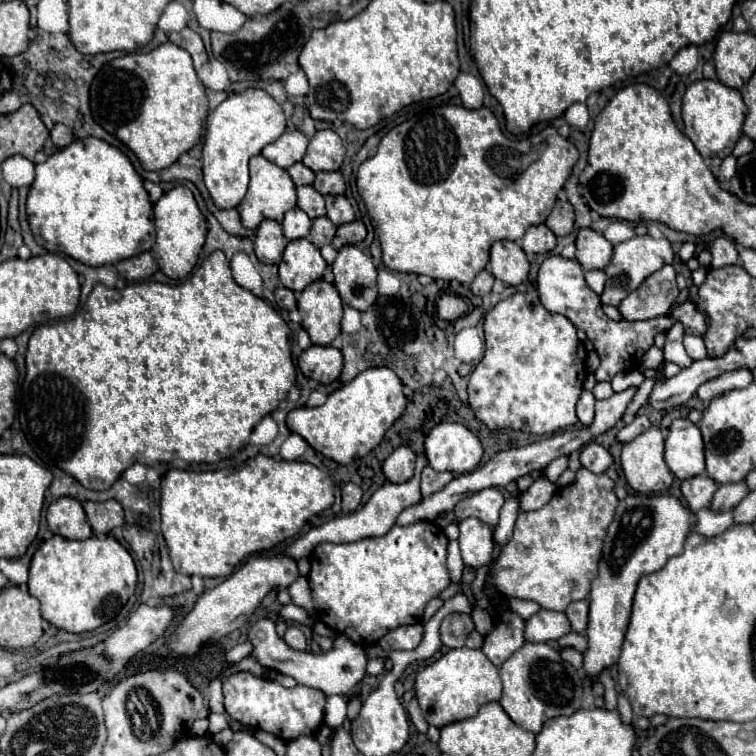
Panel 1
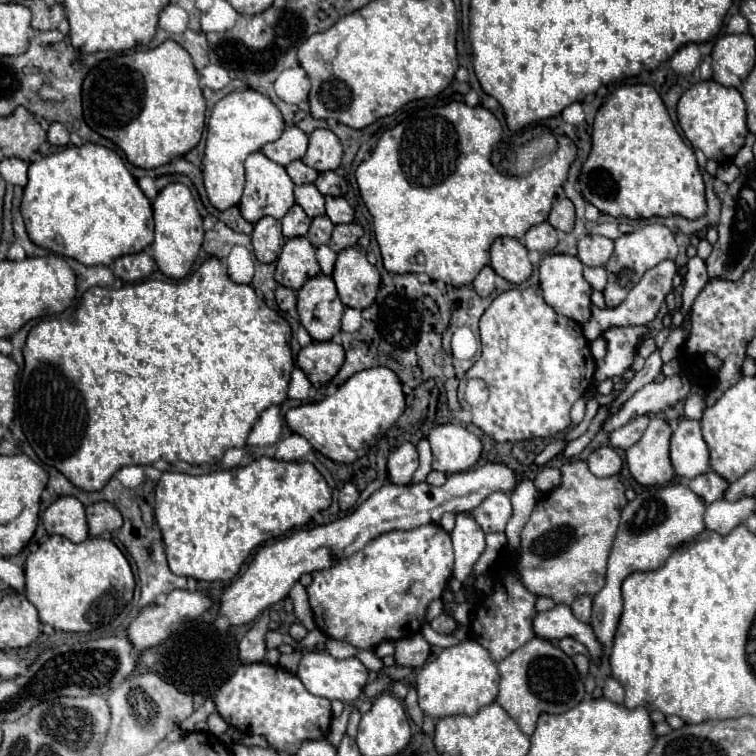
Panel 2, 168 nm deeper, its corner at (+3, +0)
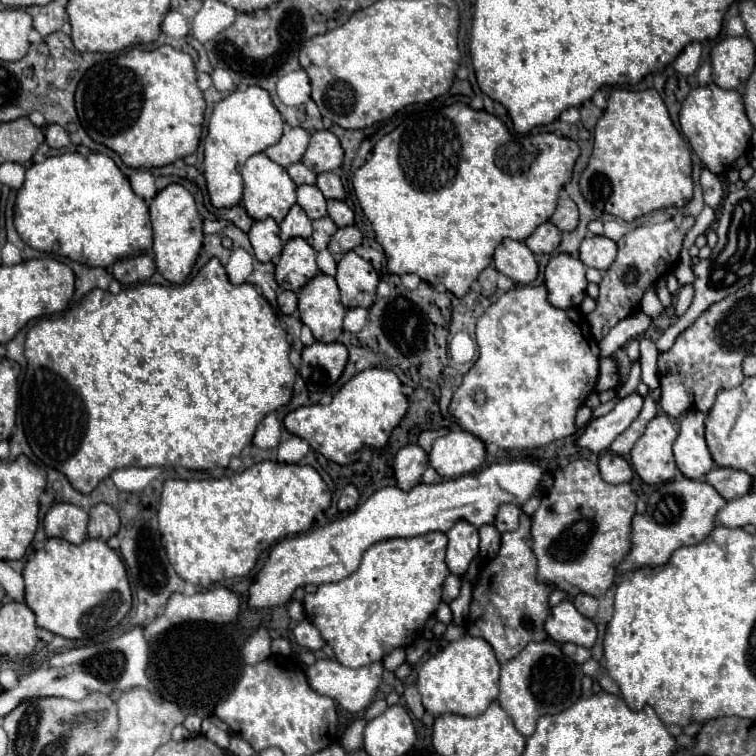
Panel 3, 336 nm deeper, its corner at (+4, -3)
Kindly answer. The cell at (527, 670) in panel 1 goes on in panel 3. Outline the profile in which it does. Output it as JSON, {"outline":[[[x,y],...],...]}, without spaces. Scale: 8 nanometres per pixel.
{"outline":[[[533,641],[515,659],[501,667],[499,689],[499,705],[509,713],[517,731],[525,737],[531,737],[541,715],[557,715],[581,697],[581,671],[579,665],[569,659],[557,643]]]}

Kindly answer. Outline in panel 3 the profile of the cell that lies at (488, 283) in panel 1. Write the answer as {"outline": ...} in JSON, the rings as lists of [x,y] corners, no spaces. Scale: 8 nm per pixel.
{"outline":[[[489,265],[481,275],[479,275],[479,285],[481,285],[481,295],[485,295],[485,297],[489,297],[489,295],[493,295],[495,293],[495,289],[497,289],[497,277],[499,277],[499,271],[493,267],[493,265]]]}

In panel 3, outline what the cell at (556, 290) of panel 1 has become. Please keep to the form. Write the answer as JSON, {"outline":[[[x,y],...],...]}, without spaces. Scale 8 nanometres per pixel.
{"outline":[[[555,255],[545,269],[545,285],[549,289],[549,303],[559,309],[569,309],[581,305],[585,297],[585,265],[567,255]]]}

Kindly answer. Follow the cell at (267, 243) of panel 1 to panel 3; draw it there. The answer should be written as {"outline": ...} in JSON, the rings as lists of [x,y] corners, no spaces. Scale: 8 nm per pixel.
{"outline":[[[271,217],[253,223],[253,227],[249,229],[249,241],[253,245],[255,257],[261,263],[273,261],[283,249],[283,241],[279,239],[279,225]]]}

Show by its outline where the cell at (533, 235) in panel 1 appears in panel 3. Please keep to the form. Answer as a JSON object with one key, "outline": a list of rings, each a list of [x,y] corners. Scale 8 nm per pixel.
{"outline":[[[547,221],[539,225],[525,243],[533,253],[553,253],[561,243],[561,231]]]}

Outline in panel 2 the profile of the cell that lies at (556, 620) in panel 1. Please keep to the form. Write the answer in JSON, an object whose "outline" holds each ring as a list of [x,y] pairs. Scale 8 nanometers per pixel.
{"outline":[[[558,604],[552,610],[536,614],[534,634],[544,640],[560,640],[564,636],[576,638],[578,642],[582,642],[588,648],[588,652],[596,664],[600,664],[600,660],[602,660],[604,652],[602,652],[602,646],[598,644],[598,640],[594,638],[590,624],[576,620],[572,610],[564,604]]]}

